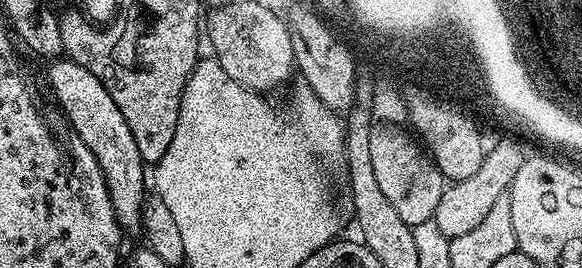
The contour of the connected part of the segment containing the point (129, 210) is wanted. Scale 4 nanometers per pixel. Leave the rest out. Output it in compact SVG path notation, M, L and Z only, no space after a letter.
M60 57L49 67L49 83L57 94L57 101L62 111L69 118L75 134L81 143L97 158L100 178L103 180L105 193L115 209L115 217L126 232L142 226L142 212L145 210L147 192L147 164L139 153L139 145L135 145L135 137L131 137L131 129L127 129L127 121L123 121L123 113L119 113L119 105L115 105L111 93L83 65L74 59Z

